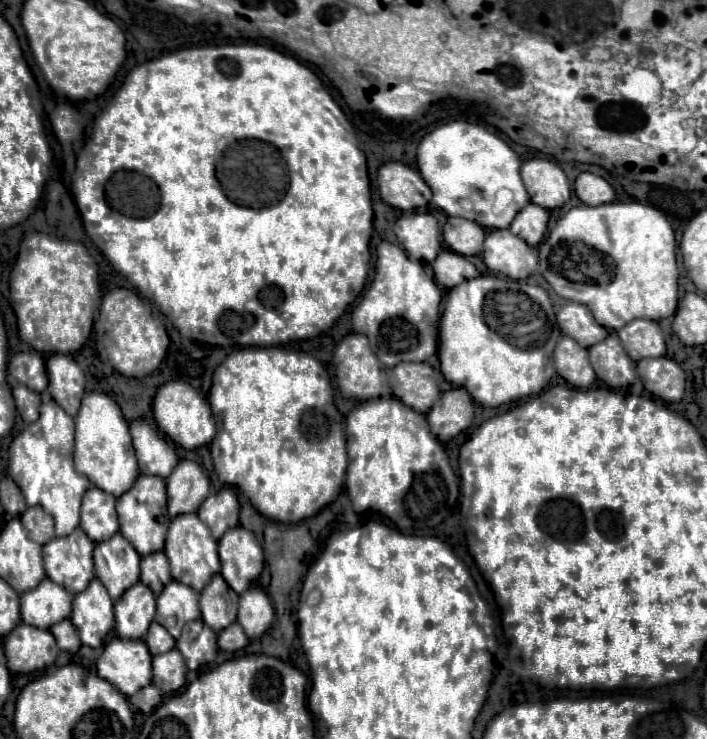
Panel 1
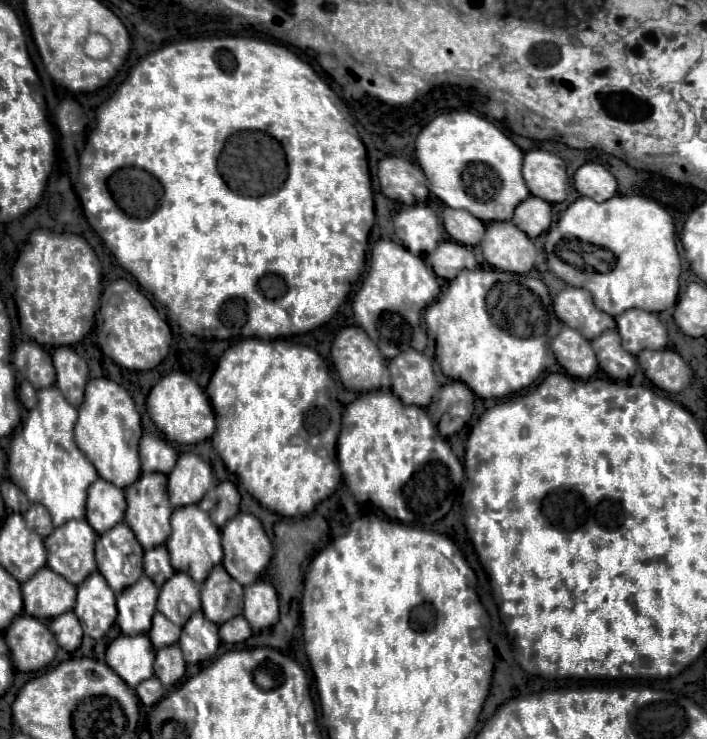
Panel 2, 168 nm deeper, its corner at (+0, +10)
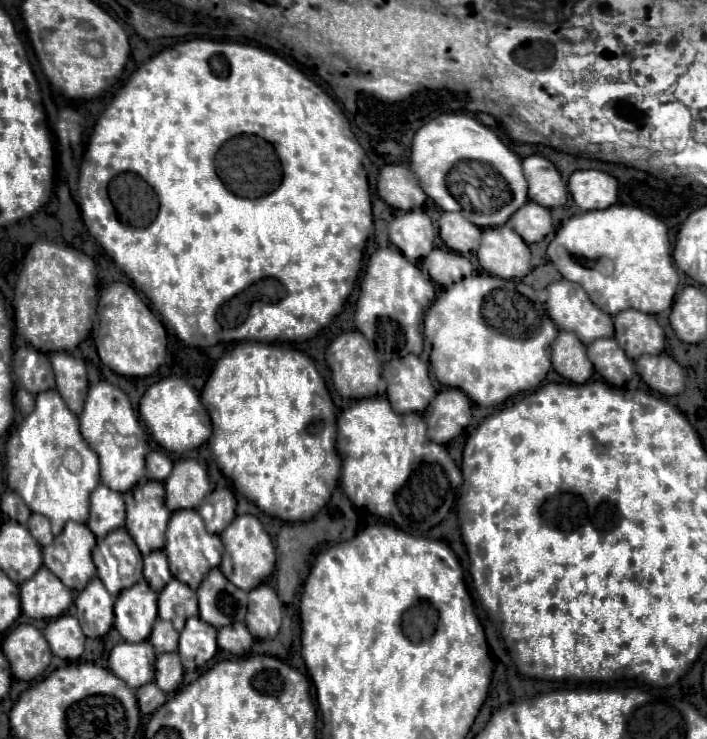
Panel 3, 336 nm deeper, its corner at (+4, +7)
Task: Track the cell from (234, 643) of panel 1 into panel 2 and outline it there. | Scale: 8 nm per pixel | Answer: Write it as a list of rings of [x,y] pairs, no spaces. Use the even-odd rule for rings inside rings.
[[[244,616],[232,618],[230,622],[224,622],[220,626],[220,638],[222,638],[222,642],[228,642],[228,644],[244,642],[250,638],[250,634],[252,634],[252,630],[250,630],[250,624],[246,622]]]

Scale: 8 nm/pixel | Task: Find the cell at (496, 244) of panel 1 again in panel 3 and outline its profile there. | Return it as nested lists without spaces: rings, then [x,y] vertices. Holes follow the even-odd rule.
[[[510,225],[492,227],[482,231],[482,243],[478,249],[478,263],[490,275],[502,279],[522,279],[532,271],[530,249],[510,229]]]

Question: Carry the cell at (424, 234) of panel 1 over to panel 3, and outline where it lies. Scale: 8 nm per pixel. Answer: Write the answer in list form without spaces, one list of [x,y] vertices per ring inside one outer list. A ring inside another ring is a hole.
[[[408,211],[390,221],[388,237],[404,257],[418,261],[434,247],[434,225],[424,211]]]

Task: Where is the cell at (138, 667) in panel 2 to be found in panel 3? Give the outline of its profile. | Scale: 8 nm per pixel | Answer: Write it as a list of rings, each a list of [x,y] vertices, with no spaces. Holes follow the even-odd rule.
[[[150,641],[118,643],[108,657],[110,671],[122,677],[132,689],[154,681],[154,661],[156,653]]]

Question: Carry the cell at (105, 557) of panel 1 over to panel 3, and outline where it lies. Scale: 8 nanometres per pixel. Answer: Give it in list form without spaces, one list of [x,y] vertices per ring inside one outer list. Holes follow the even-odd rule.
[[[116,529],[98,541],[94,563],[98,579],[106,585],[112,597],[118,597],[120,591],[142,579],[142,555],[126,529]]]

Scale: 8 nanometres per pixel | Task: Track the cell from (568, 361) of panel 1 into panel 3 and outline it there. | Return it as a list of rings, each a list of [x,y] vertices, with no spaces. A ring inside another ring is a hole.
[[[560,331],[552,345],[552,365],[558,375],[572,383],[584,383],[592,375],[584,343],[570,331]]]

